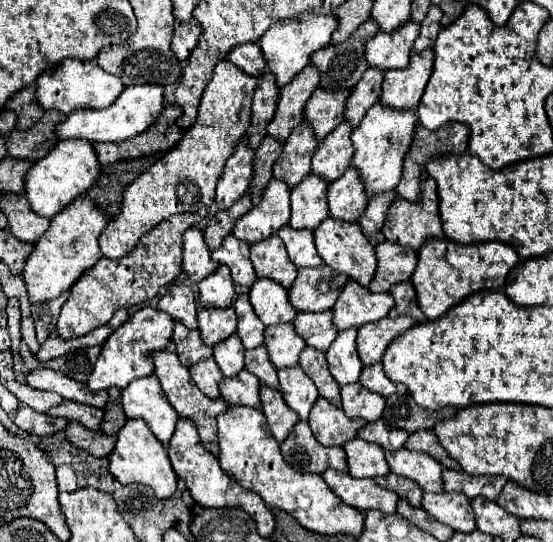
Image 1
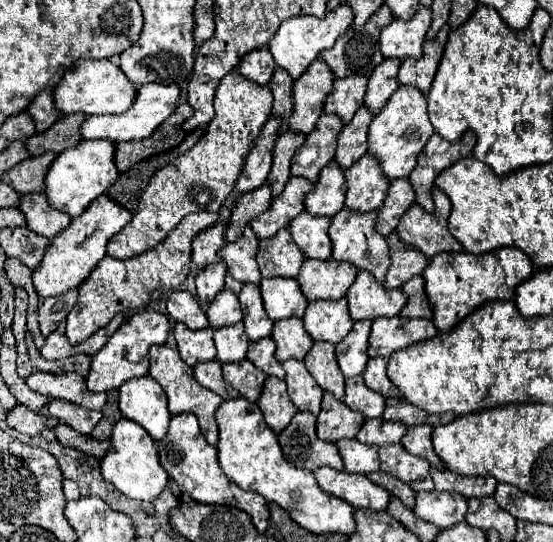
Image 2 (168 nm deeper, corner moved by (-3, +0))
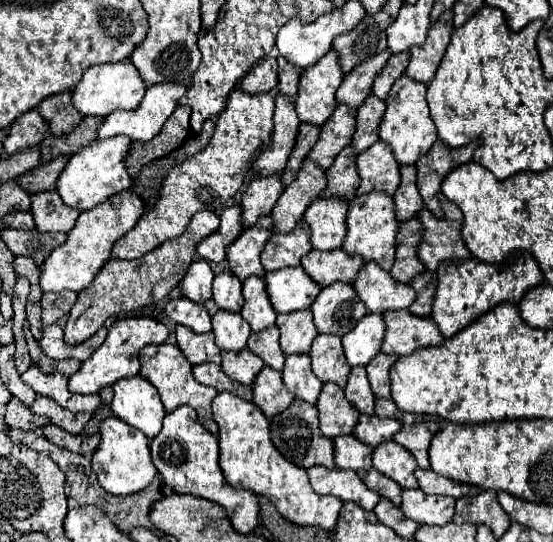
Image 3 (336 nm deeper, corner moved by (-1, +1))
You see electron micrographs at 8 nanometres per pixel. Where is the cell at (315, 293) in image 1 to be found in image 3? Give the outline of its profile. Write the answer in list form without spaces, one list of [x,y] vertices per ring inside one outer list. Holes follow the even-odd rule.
[[[312,249],[306,257],[302,257],[304,271],[322,287],[334,281],[352,283],[362,265],[364,259],[360,255],[348,255],[344,249],[334,249],[334,251]]]

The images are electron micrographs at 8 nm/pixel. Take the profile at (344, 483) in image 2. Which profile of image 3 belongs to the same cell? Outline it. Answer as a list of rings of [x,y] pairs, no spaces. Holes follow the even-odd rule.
[[[310,467],[308,479],[318,495],[334,495],[342,501],[354,501],[366,511],[372,511],[380,499],[360,481],[352,469]]]

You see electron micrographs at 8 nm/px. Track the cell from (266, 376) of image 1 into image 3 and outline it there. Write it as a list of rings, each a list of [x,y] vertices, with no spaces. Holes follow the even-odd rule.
[[[276,325],[264,329],[264,331],[258,331],[258,333],[252,333],[250,339],[248,339],[248,349],[252,353],[256,353],[258,357],[262,357],[264,365],[276,369],[276,371],[282,371],[284,367],[284,353],[280,349],[280,343],[278,343],[278,337],[280,337],[280,331]]]

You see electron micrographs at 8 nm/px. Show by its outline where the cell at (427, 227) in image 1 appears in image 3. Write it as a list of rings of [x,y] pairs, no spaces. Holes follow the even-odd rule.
[[[442,193],[438,195],[444,211],[444,219],[436,219],[428,209],[422,209],[418,215],[424,221],[424,241],[420,243],[420,259],[422,263],[430,269],[436,271],[436,267],[442,261],[458,261],[458,259],[468,259],[472,253],[468,251],[460,229],[464,215],[462,211],[448,201]]]

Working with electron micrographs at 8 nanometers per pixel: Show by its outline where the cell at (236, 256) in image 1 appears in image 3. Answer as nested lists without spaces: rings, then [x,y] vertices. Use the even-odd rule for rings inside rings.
[[[262,217],[254,227],[248,227],[226,251],[232,273],[244,281],[250,275],[266,275],[260,253],[272,235],[272,217]]]

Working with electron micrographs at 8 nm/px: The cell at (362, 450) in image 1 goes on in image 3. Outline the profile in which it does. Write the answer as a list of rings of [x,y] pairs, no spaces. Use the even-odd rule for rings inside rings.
[[[338,435],[334,439],[334,461],[340,469],[370,469],[372,447],[358,441],[354,435]]]

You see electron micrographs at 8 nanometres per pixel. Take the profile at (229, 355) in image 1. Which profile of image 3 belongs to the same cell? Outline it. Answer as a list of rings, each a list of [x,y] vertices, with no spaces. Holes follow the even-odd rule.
[[[220,309],[212,317],[212,331],[216,335],[216,345],[224,351],[242,351],[252,333],[250,325],[242,319],[240,313]]]

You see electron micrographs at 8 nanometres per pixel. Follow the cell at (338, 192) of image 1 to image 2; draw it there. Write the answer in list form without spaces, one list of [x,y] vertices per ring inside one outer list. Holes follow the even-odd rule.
[[[368,154],[362,156],[344,172],[344,176],[348,186],[344,206],[348,210],[366,214],[382,206],[386,198],[388,182],[382,170],[378,170],[378,162],[374,162],[374,158],[370,158]]]

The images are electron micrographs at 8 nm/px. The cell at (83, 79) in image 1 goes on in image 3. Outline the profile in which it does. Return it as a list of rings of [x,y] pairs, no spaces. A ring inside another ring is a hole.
[[[124,59],[120,63],[106,63],[106,65],[90,67],[80,79],[80,83],[76,85],[72,103],[76,103],[76,109],[80,109],[80,113],[108,117],[110,113],[118,109],[124,109],[124,111],[136,109],[144,97],[144,91],[146,91],[146,85],[140,79],[140,73],[130,63],[130,59]]]

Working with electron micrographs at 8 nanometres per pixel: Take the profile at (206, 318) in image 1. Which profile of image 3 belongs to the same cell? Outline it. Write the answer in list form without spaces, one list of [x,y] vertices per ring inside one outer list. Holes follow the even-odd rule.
[[[222,271],[214,277],[212,295],[218,309],[234,313],[242,309],[242,281],[230,271]]]

